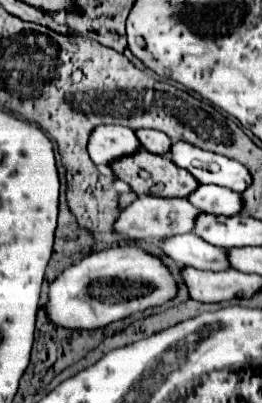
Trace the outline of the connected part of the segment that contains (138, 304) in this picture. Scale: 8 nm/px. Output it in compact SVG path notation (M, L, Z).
M134 244L114 246L84 256L50 284L48 316L54 324L70 330L92 330L162 306L176 294L178 284L158 256Z

